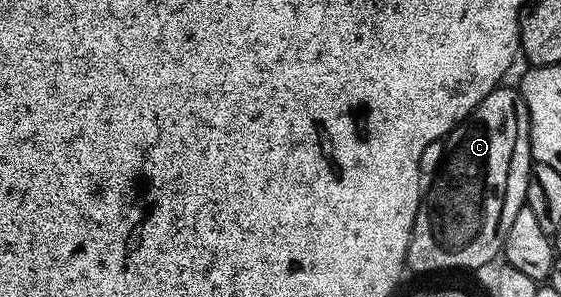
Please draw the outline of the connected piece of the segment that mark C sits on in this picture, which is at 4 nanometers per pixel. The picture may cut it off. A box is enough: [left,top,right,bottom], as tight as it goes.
[405,84,531,274]

